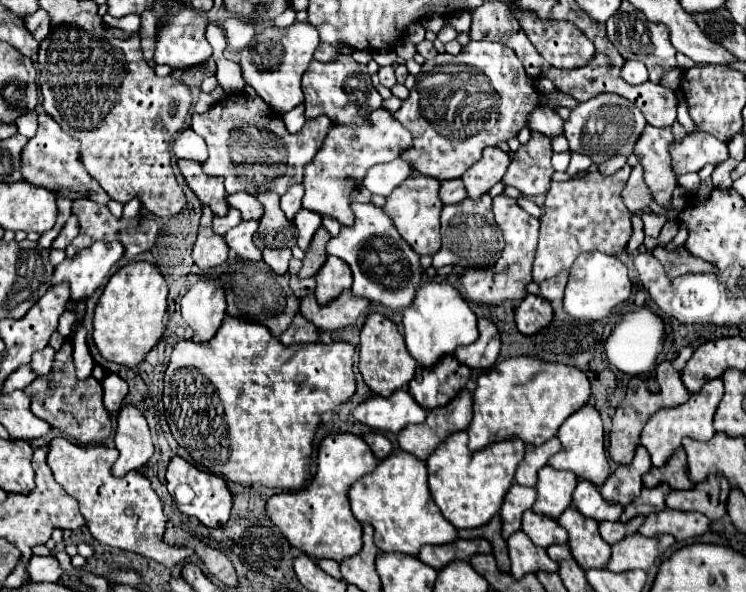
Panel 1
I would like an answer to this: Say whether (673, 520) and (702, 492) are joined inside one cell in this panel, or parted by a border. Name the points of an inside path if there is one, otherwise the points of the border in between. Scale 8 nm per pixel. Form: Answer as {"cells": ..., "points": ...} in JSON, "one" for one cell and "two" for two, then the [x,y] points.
{"cells":"two","points":[[666,508],[677,511],[697,512],[705,515],[705,517],[707,517],[707,519],[709,519],[711,523]]}

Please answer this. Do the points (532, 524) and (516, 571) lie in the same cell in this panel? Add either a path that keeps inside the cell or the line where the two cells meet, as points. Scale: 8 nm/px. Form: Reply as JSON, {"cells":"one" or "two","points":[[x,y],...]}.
{"cells":"two","points":[[521,530],[523,530],[523,533],[526,533],[529,536],[529,539],[531,539],[531,541],[537,547],[547,549]]}

